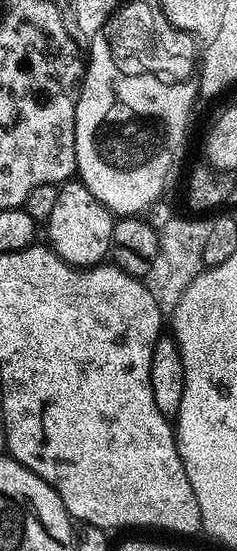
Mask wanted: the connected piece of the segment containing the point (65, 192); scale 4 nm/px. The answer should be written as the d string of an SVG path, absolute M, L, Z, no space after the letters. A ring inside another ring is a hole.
M68 181L60 187L58 202L46 221L51 250L55 251L65 263L77 268L88 269L99 264L113 246L113 212L104 207L90 193L90 189L79 181Z

